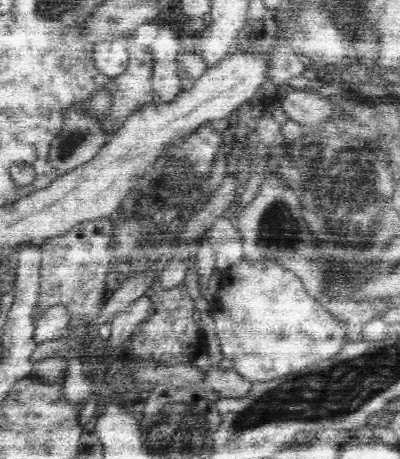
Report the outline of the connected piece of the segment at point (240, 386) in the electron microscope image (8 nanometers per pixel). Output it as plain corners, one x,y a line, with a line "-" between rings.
210,369
206,371
201,384
206,390
218,391
222,398
243,398
252,387
252,382
244,379
236,371

